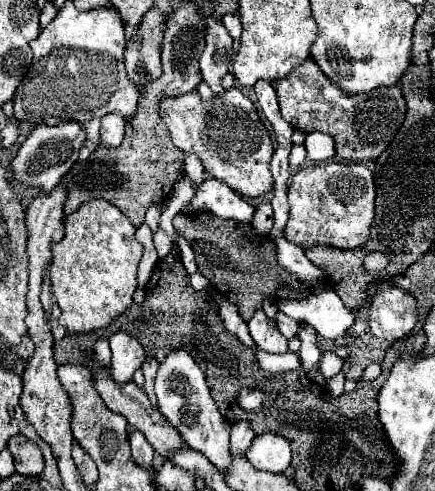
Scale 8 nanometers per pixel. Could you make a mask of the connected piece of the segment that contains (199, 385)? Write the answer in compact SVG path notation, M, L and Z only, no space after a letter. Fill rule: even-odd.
M183 349L171 351L167 359L159 365L159 371L155 377L155 395L157 395L159 411L181 433L183 441L189 447L201 451L221 473L229 471L233 463L233 457L229 451L231 425L219 413L215 401L209 395L209 387L205 383L203 371L199 369L199 365L193 361L193 357L187 351Z

